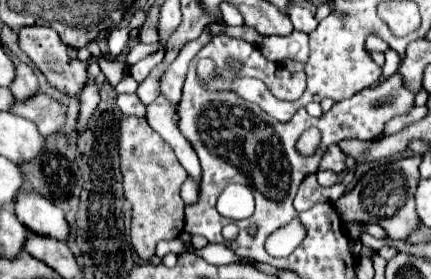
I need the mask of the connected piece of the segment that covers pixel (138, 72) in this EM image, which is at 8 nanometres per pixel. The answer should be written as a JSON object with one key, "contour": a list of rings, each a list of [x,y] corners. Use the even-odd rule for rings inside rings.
{"contour":[[[163,48],[159,49],[151,54],[151,56],[147,56],[145,60],[133,64],[133,66],[131,66],[131,76],[133,76],[135,80],[145,80],[145,78],[149,76],[149,72],[163,60],[165,51]]]}

